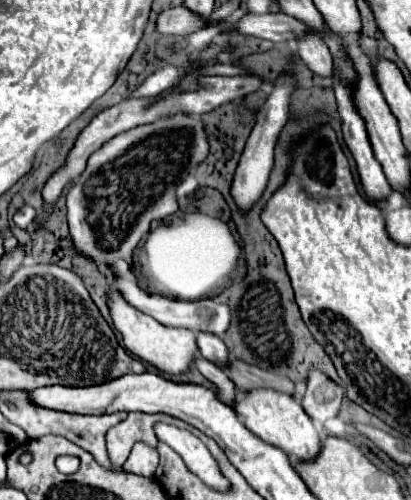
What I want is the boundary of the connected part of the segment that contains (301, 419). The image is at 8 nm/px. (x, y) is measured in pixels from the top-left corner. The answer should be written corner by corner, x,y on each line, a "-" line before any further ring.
260,387
260,389
246,391
242,397
236,397
234,409
240,415
242,423
246,427
250,427
250,431
254,431
260,439
286,451
292,461
298,461
298,459
308,461
318,455
320,435
318,435
312,419
306,415
306,411
302,409
300,401
294,395

